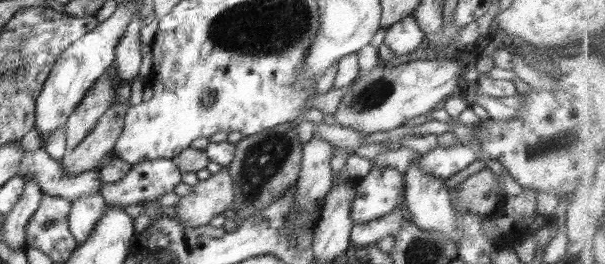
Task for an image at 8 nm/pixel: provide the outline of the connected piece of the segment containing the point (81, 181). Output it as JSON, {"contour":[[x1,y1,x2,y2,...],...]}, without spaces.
{"contour":[[43,147,29,153,25,151,25,156,19,164,19,176,24,180,39,183,44,195,60,196,69,202,95,192,102,192,104,185,97,170,77,175,65,173,61,160,50,157]]}

